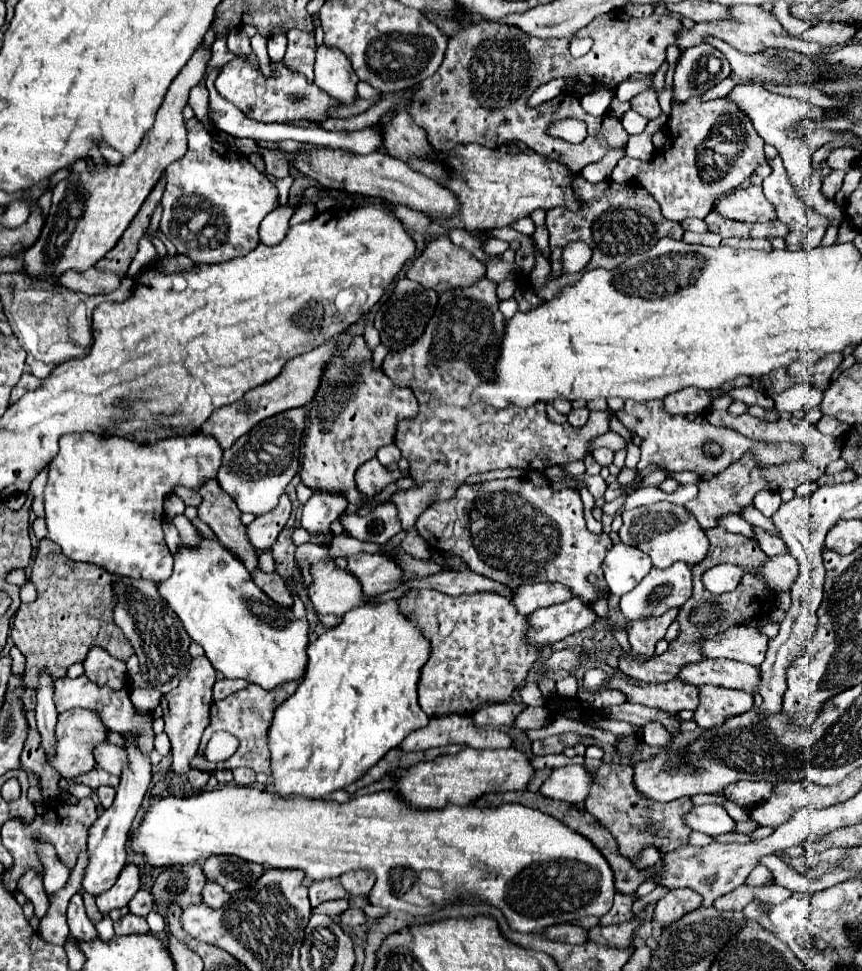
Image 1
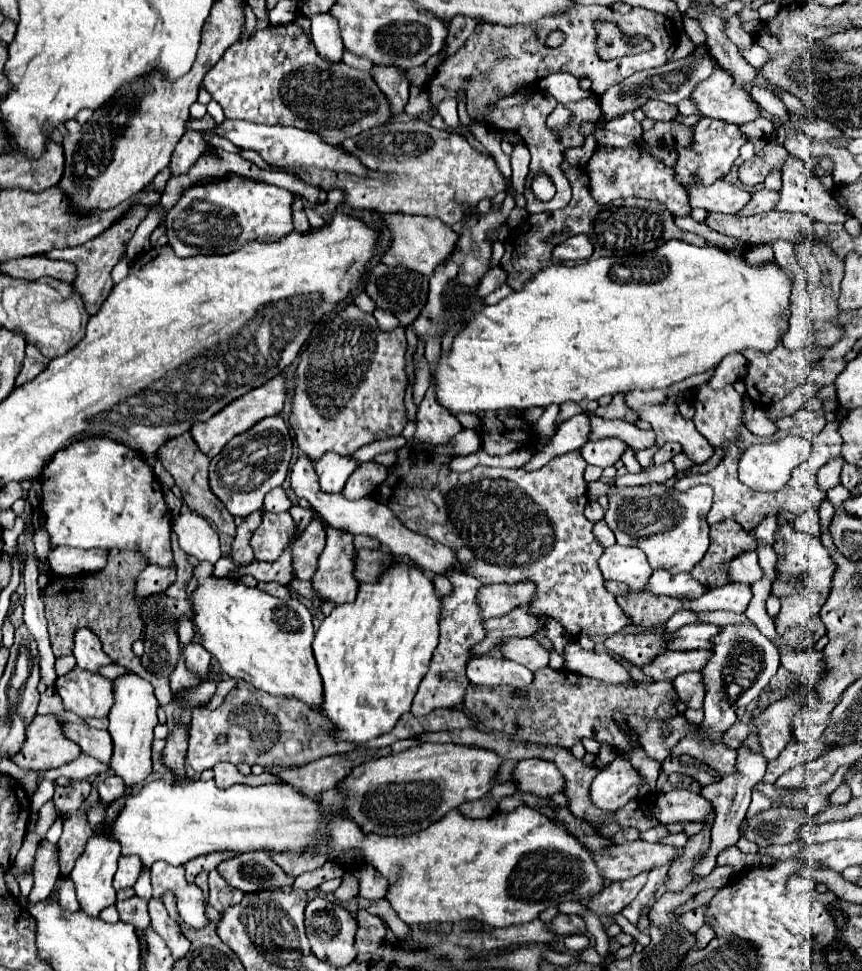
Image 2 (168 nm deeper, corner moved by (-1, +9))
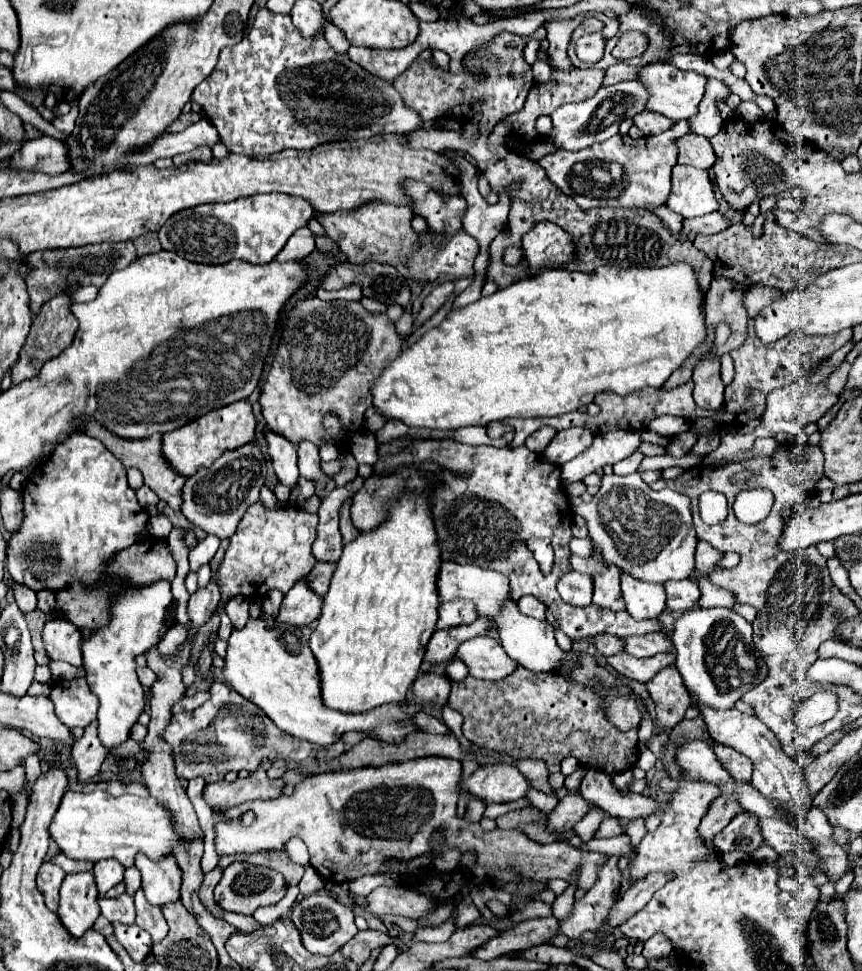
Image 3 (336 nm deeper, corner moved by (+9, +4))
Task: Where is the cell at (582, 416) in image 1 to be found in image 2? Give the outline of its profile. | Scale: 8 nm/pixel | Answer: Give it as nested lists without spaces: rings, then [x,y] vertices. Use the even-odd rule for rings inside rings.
[[[581,412],[581,414],[565,420],[557,428],[551,444],[543,452],[535,454],[531,458],[531,462],[526,463],[521,468],[529,472],[535,471],[537,468],[543,468],[553,456],[579,450],[587,442],[587,434],[589,434],[589,418],[585,412]]]

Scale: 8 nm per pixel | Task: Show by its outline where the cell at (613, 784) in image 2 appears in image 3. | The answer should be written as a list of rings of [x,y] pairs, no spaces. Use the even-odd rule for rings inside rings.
[[[569,793],[559,799],[559,803],[551,813],[547,813],[545,825],[553,833],[563,833],[563,831],[569,831],[587,811],[589,807],[585,807],[585,801],[581,799],[581,795]]]

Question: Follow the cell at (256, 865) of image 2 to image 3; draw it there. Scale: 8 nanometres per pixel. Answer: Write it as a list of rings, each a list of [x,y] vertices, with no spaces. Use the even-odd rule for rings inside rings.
[[[231,863],[215,887],[215,899],[217,903],[221,903],[225,911],[251,915],[257,907],[279,903],[285,897],[285,891],[287,891],[287,883],[279,871],[251,863]]]

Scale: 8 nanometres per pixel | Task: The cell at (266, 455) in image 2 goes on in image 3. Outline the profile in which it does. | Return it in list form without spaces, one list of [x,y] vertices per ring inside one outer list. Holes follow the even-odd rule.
[[[247,443],[237,451],[225,453],[211,467],[197,471],[187,477],[181,489],[181,513],[189,523],[201,527],[207,535],[215,535],[219,539],[229,539],[237,531],[241,515],[249,505],[259,499],[259,489],[265,483],[267,465],[263,465],[263,455],[257,445]]]

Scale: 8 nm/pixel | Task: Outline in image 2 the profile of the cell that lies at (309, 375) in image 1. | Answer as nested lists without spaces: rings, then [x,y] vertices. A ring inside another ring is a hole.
[[[279,374],[275,378],[271,378],[267,384],[255,388],[255,390],[249,390],[243,398],[237,398],[235,402],[229,402],[219,414],[211,416],[207,422],[199,422],[191,428],[191,434],[193,434],[193,440],[197,442],[197,446],[207,454],[207,456],[215,456],[223,450],[223,446],[237,434],[241,434],[243,430],[249,430],[255,422],[259,422],[261,418],[267,418],[267,416],[275,416],[283,410],[285,406],[285,396],[287,396],[287,386],[285,386],[285,374]]]

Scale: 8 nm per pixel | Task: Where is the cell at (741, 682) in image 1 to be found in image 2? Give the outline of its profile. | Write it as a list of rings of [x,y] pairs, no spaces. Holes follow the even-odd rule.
[[[687,650],[687,652],[669,652],[655,658],[655,662],[649,662],[641,670],[651,680],[675,680],[679,674],[691,672],[691,670],[703,670],[707,662],[711,660],[709,650]]]

